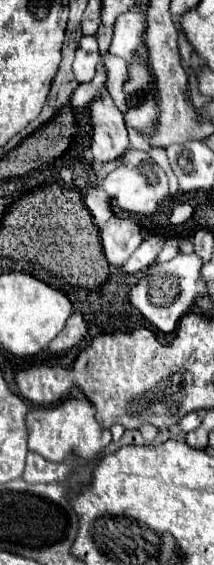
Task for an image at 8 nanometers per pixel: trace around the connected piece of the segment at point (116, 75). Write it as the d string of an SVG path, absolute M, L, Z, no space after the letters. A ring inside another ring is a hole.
M107 52L101 58L103 68L107 70L107 90L113 98L113 102L119 106L119 110L125 114L127 110L127 100L125 100L125 92L123 92L123 84L127 82L127 64L123 58L113 56L111 52Z

